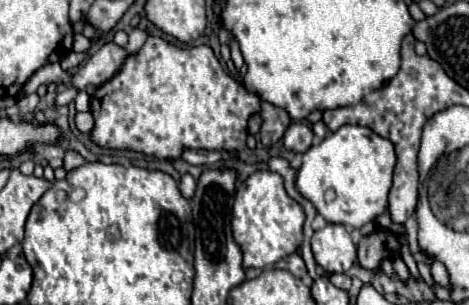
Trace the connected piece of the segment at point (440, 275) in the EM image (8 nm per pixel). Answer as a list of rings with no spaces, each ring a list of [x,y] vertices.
[[[434,261],[434,263],[432,263],[432,267],[430,267],[430,271],[432,271],[432,277],[434,277],[434,281],[436,281],[436,283],[440,283],[440,285],[442,285],[442,287],[446,287],[446,289],[450,289],[448,271],[446,271],[446,267],[444,267],[440,261]]]

